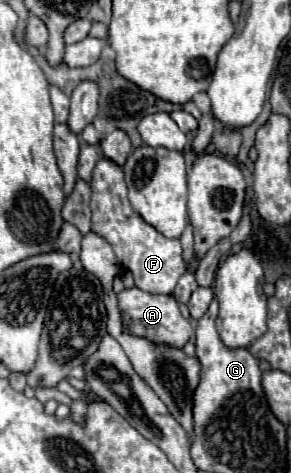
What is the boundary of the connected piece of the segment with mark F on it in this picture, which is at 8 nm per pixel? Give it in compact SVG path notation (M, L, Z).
M100 155L94 171L92 171L92 231L98 231L118 255L118 261L124 269L130 269L134 275L134 283L138 289L152 295L172 295L180 275L186 273L186 265L182 259L182 247L178 239L168 239L158 233L152 225L144 223L138 213L128 203L128 191L124 183L122 167L114 161Z

